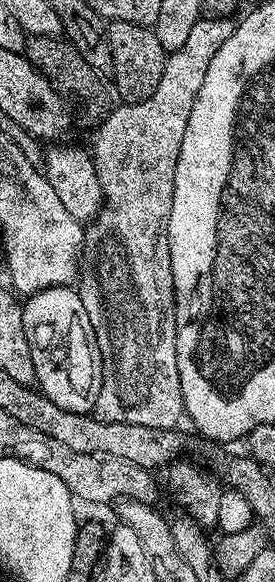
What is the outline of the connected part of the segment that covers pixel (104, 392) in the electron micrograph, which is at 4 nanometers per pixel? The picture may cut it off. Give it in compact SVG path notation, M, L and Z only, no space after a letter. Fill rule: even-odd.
M200 18L191 28L183 48L172 51L165 59L163 77L159 80L159 88L147 96L142 102L125 102L121 107L110 109L108 116L100 126L96 127L97 139L91 145L93 167L99 176L103 205L96 218L84 227L85 244L79 259L79 293L83 300L83 308L87 312L87 320L91 320L91 328L95 332L97 347L101 353L101 387L99 400L95 400L92 413L105 422L123 422L126 420L147 420L148 425L159 430L177 430L182 418L186 417L181 385L179 384L179 364L177 363L177 301L173 298L173 273L171 272L171 252L169 251L169 221L171 220L171 204L175 196L175 168L179 160L179 148L183 148L183 132L187 132L187 120L191 120L191 108L195 108L195 96L199 96L199 88L203 88L203 76L207 76L207 67L215 52L227 40L235 29L233 18Z

